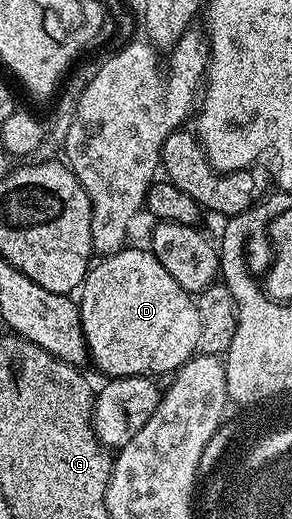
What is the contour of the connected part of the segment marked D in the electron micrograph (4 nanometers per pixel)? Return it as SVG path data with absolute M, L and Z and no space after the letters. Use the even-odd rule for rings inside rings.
M122 248L117 254L111 254L100 259L101 263L94 265L90 269L83 285L80 287L79 309L81 311L81 327L83 328L83 336L85 337L85 346L89 350L89 357L92 365L97 365L99 369L109 378L136 378L138 376L158 376L157 374L172 375L181 369L181 366L188 358L198 353L200 344L200 318L197 311L197 304L194 295L189 294L183 288L179 288L179 284L175 284L175 280L171 280L171 272L167 272L167 268L163 268L163 264L159 264L159 260L153 255L152 249L145 250L129 250L130 248Z

